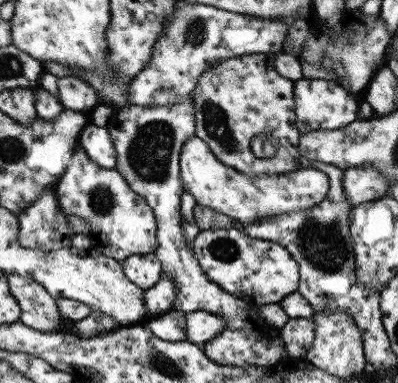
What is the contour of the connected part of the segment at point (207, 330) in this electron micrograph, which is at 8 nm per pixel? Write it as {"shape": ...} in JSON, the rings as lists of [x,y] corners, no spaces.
{"shape":[[[192,311],[185,313],[185,317],[187,341],[201,346],[227,328],[225,320],[217,314]]]}

